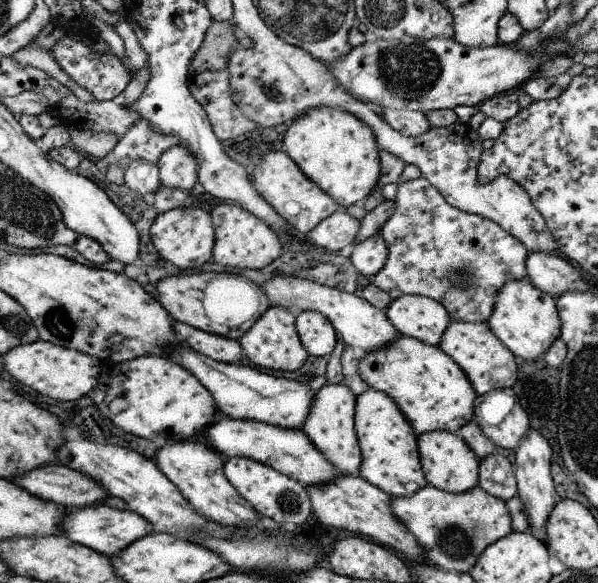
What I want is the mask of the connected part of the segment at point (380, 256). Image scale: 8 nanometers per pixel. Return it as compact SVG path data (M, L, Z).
M376 234L354 245L349 260L363 277L376 275L384 267L388 257L385 239Z

